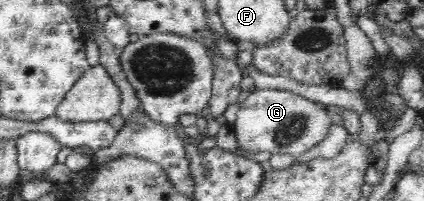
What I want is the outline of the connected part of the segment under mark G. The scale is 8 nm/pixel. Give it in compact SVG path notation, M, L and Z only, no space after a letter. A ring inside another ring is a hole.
M256 88L244 102L239 103L237 118L232 125L238 141L238 151L234 155L242 157L256 152L270 152L300 156L302 152L322 142L322 138L328 134L332 122L324 107L324 104L311 101L293 91Z

